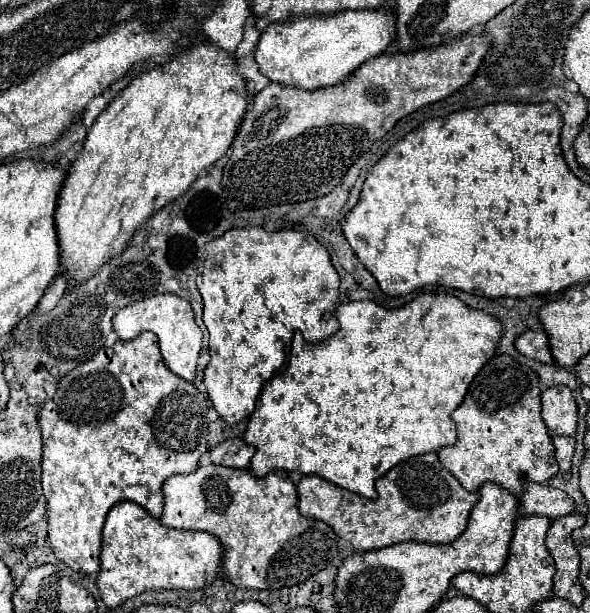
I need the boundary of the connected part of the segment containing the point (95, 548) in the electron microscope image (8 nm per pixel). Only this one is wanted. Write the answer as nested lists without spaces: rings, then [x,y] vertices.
[[[143,331],[137,339],[131,341],[117,341],[111,347],[103,347],[93,359],[81,363],[73,371],[69,371],[57,385],[57,391],[51,399],[47,399],[39,411],[39,429],[41,429],[41,439],[43,439],[43,475],[41,475],[41,485],[43,485],[43,495],[47,499],[47,521],[49,521],[49,541],[55,557],[63,561],[67,567],[71,567],[75,573],[97,573],[99,571],[99,553],[101,553],[101,529],[107,517],[107,511],[119,503],[119,501],[135,501],[139,503],[149,515],[159,517],[163,511],[163,493],[161,487],[165,479],[177,473],[193,473],[197,469],[199,457],[207,449],[207,411],[211,407],[211,401],[207,395],[197,391],[193,383],[183,381],[175,373],[167,369],[163,363],[163,357],[159,353],[159,343],[157,337],[151,331]]]

